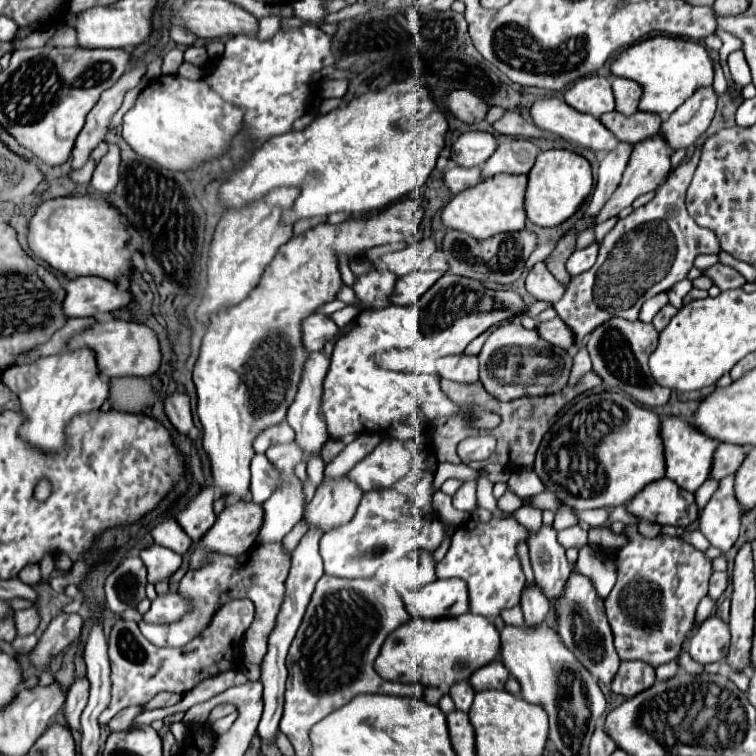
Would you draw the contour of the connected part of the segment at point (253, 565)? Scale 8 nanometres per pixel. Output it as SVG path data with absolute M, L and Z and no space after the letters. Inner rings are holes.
M256 544L250 552L242 556L210 556L202 570L188 570L179 583L178 592L187 597L192 604L192 611L186 614L178 624L146 624L140 622L142 634L158 646L184 646L198 632L204 632L214 618L214 612L222 608L222 604L234 598L250 598L255 606L253 628L244 635L240 648L241 659L248 664L260 666L262 656L268 648L270 632L274 630L274 620L278 618L278 608L282 608L282 600L286 594L284 580L290 570L290 556L282 544Z

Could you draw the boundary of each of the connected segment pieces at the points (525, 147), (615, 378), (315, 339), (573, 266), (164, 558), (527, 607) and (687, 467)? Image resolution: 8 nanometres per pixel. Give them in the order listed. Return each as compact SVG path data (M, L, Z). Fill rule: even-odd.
M504 138L500 140L496 152L482 166L482 178L490 178L494 174L528 174L536 156L538 146L532 140L522 138Z
M612 318L610 322L598 326L586 342L586 348L592 358L594 372L614 388L624 390L628 396L632 396L636 402L644 406L664 406L670 400L672 390L662 388L648 376L648 358L652 348L656 348L658 332L652 328L652 324L642 324L640 320L628 322L622 318Z
M312 314L302 322L304 332L304 348L308 352L322 350L326 342L338 338L340 328L334 324L334 320L326 314Z
M590 244L588 248L582 248L582 250L576 250L570 258L568 258L568 272L570 276L578 276L586 270L590 270L596 262L596 256L598 256L598 244Z
M152 544L150 548L142 550L140 558L148 570L148 582L152 582L152 584L170 578L182 564L182 556L178 556L176 552L172 552L168 548L162 548L158 544Z
M532 586L532 588L526 588L522 592L522 610L524 610L524 618L526 618L526 624L528 626L540 626L550 610L550 604L546 600L546 596L542 594L542 590L538 586Z
M664 416L660 422L660 438L664 444L664 460L666 460L666 476L674 480L680 488L688 492L696 492L710 474L712 468L712 456L718 446L718 442L700 430L692 426L688 420L680 416Z

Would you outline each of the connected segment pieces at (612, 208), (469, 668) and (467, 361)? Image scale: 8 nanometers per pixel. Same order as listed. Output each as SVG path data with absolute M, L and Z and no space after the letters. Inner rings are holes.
M662 134L650 136L650 138L642 140L642 142L638 142L638 144L632 148L632 154L630 154L630 160L628 160L628 166L626 166L626 170L624 170L624 176L622 176L620 186L616 188L616 192L612 194L612 198L606 202L606 206L604 206L602 212L598 214L596 224L598 224L598 222L604 222L604 220L608 220L608 218L612 218L612 216L616 216L622 208L630 206L638 196L656 190L656 188L666 180L666 176L668 176L670 170L672 170L672 164L670 164L670 156L672 156L672 154L674 154L674 148L670 148L670 146L666 144L666 140L662 138Z
M466 612L456 618L424 620L410 618L396 628L374 662L374 670L390 682L424 684L424 686L452 686L466 680L478 668L490 664L500 650L500 634L494 624L478 614Z
M446 356L436 360L436 370L442 378L460 384L474 384L478 380L478 358L476 356Z

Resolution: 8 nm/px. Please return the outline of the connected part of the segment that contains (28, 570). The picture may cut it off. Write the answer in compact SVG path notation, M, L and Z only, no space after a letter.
M29 564L24 567L18 574L18 578L31 586L38 584L41 581L41 572L39 564Z

